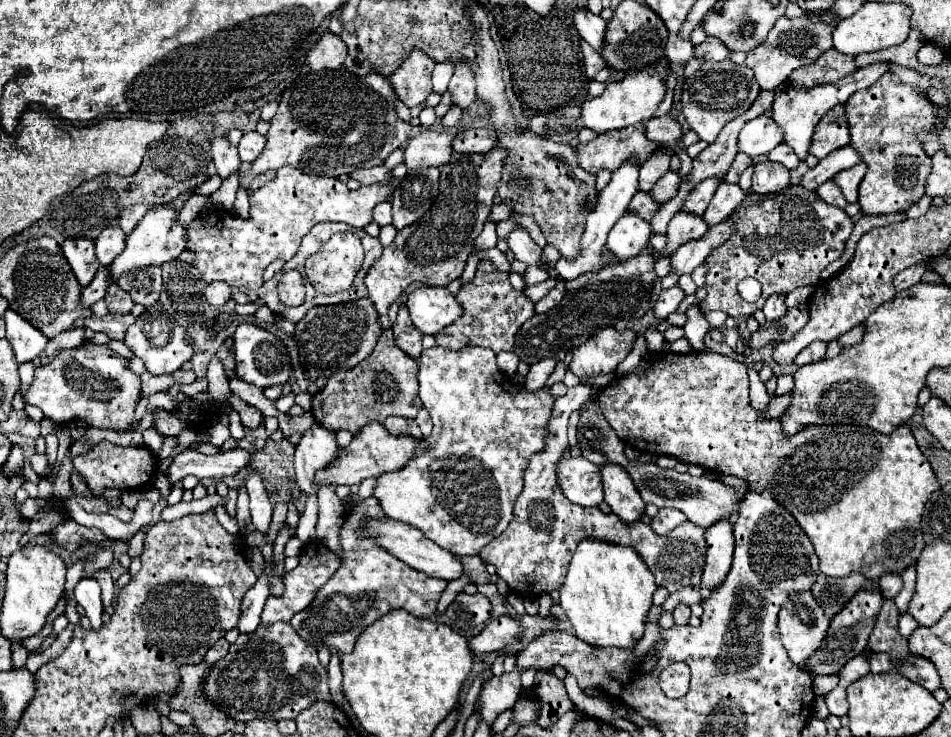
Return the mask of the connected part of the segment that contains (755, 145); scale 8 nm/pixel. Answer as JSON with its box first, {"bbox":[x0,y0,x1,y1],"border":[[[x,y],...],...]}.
{"bbox":[738,115,782,157],"border":[[[760,115],[748,121],[738,137],[740,151],[750,157],[766,155],[780,143],[782,143],[782,129],[774,123],[770,115]]]}

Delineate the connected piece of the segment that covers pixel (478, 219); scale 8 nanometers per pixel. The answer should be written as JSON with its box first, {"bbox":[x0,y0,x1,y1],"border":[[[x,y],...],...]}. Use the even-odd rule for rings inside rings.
{"bbox":[364,147,506,315],"border":[[[496,147],[484,155],[454,153],[450,163],[440,167],[440,195],[430,211],[410,227],[398,231],[394,243],[384,247],[382,257],[364,277],[368,297],[380,315],[386,315],[390,305],[414,281],[428,287],[446,287],[462,275],[466,259],[472,253],[472,241],[480,235],[490,215],[504,161],[506,149]]]}

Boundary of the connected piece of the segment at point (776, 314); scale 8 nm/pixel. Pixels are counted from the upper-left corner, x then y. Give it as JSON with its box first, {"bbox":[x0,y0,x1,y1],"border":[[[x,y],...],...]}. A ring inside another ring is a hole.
{"bbox":[762,295,786,321],"border":[[[770,295],[770,299],[766,299],[762,311],[766,315],[768,321],[776,321],[786,313],[786,303],[784,303],[786,295]]]}

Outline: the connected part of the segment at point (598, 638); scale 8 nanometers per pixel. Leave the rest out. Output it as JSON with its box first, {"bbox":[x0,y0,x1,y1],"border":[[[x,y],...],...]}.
{"bbox":[560,539,656,649],"border":[[[584,539],[572,557],[566,581],[560,587],[560,605],[566,611],[568,619],[572,621],[576,637],[582,639],[584,643],[592,647],[630,649],[644,635],[644,623],[652,607],[654,591],[656,591],[654,575],[650,573],[646,563],[638,557],[638,553],[632,547],[612,545],[612,543],[604,543],[598,539]]]}

